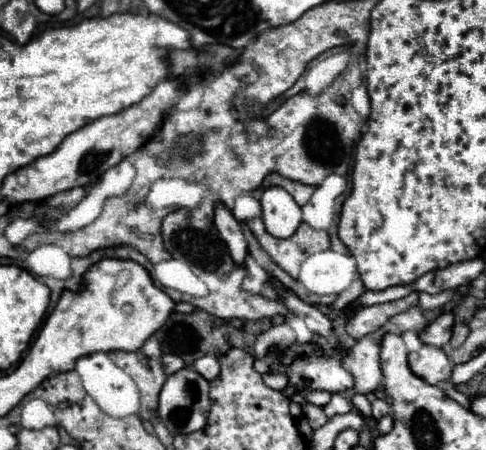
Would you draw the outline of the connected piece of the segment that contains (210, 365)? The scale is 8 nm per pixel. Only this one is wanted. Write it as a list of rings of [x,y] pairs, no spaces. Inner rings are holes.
[[[214,356],[198,358],[198,362],[194,362],[194,370],[200,372],[206,380],[214,380],[220,374],[220,366],[218,366],[218,360]]]

